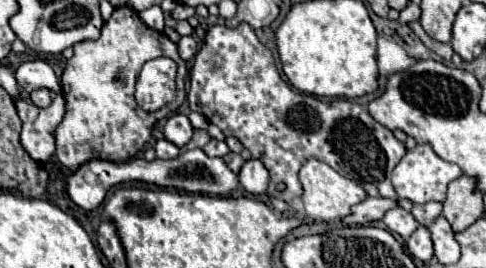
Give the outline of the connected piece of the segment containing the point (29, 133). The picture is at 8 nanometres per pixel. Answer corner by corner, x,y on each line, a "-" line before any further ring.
62,94
52,96
52,104
48,108
38,108
32,102
18,100
16,102
18,116
22,120
20,142
24,150
38,162
48,160
56,152
54,130
64,118
64,98

